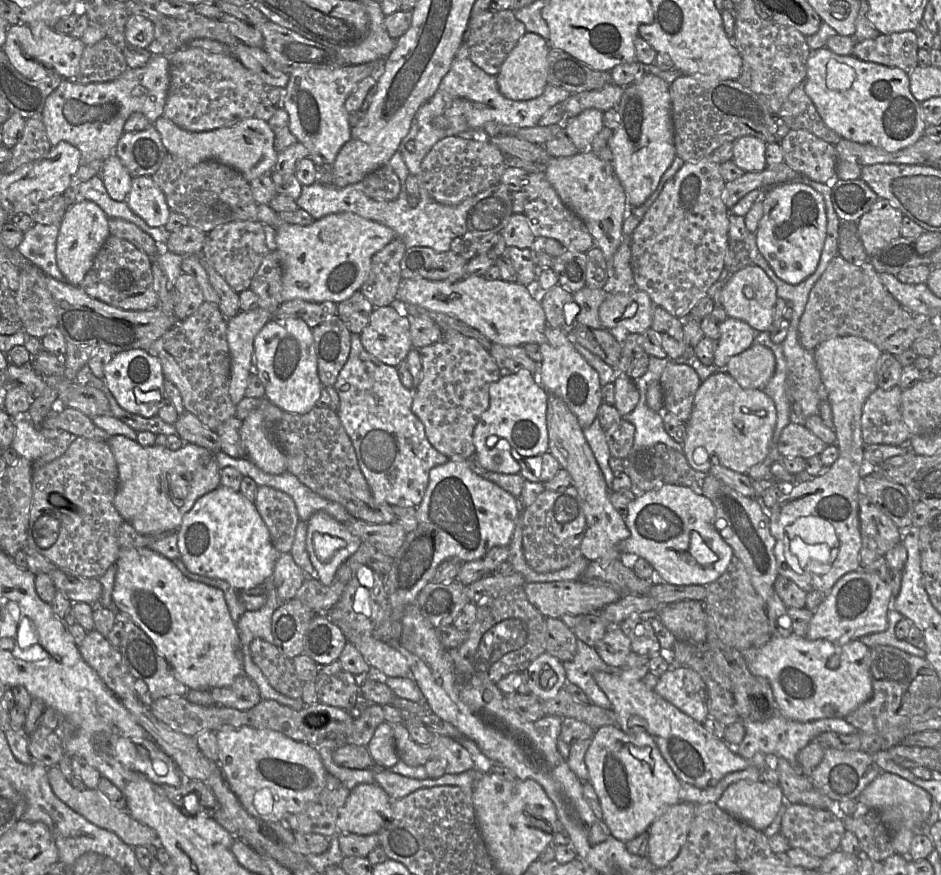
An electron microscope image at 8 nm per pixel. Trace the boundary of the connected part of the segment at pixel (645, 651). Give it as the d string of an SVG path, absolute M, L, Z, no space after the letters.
M631 615L618 626L631 641L631 650L649 658L661 654L662 648L650 620Z

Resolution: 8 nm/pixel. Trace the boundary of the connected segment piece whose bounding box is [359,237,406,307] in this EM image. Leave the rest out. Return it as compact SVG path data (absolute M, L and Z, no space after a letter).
M395 237L373 257L369 276L359 291L375 307L388 306L395 302L403 279L401 260L405 251L404 243Z

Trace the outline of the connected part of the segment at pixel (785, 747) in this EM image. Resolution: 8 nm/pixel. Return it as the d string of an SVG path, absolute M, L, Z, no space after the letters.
M780 712L765 721L742 721L745 727L745 736L742 742L736 746L736 754L749 761L757 753L772 754L777 758L786 759L800 773L801 767L797 760L798 753L809 743L813 742L818 735L824 732L835 732L846 735L859 732L859 730L842 718L823 718L809 722L798 722L785 718Z

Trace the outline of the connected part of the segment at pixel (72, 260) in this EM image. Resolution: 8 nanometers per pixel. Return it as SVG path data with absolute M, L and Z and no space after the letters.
M79 201L66 211L60 225L56 243L57 265L67 282L78 286L90 270L93 260L110 236L109 217L94 202Z

